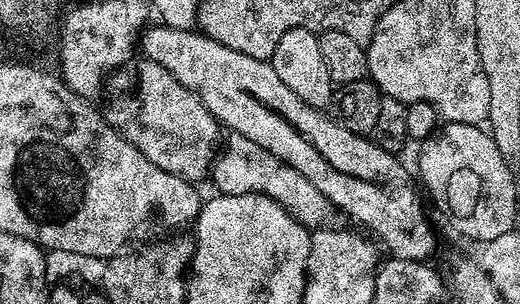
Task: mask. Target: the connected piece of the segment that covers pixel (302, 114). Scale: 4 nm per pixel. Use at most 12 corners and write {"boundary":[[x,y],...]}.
{"boundary":[[154,24],[160,63],[219,126],[316,183],[390,257],[438,237],[412,173],[269,61]]}

